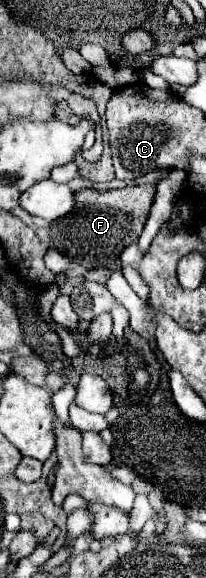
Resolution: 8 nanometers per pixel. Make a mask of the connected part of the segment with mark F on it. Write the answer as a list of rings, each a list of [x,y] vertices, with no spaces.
[[[135,185],[135,187],[123,187],[115,191],[95,191],[95,189],[81,189],[75,193],[77,205],[71,213],[67,213],[63,219],[57,219],[51,223],[51,239],[55,247],[69,257],[71,261],[95,269],[95,267],[109,267],[109,269],[121,269],[119,255],[121,251],[135,243],[141,235],[145,221],[149,217],[153,199],[155,199],[157,185]]]

